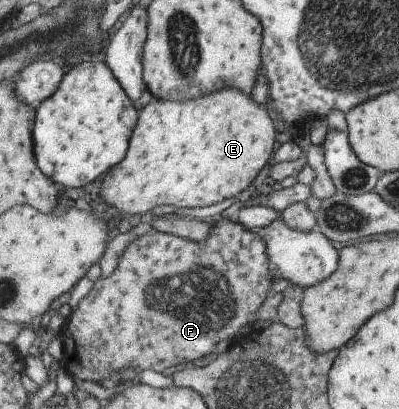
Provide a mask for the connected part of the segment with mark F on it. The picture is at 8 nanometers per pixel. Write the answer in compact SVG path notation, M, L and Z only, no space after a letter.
M224 218L216 227L210 231L210 237L204 243L194 243L174 234L167 234L158 231L154 233L146 233L137 240L128 245L123 256L119 259L115 273L109 275L108 278L99 278L93 286L93 289L87 296L84 296L78 304L75 314L71 314L68 321L68 331L66 331L65 353L66 369L69 375L74 377L74 381L104 381L106 377L113 379L121 387L120 380L117 378L118 371L122 367L134 367L137 377L142 375L142 371L166 371L166 375L170 375L170 371L182 371L182 367L187 364L199 365L209 358L216 355L216 347L220 341L231 341L238 337L238 333L242 331L242 327L251 326L258 319L258 311L262 309L264 301L268 299L270 287L272 287L272 275L270 275L270 256L266 249L266 241L254 233L248 231L246 227L238 221L230 221Z

